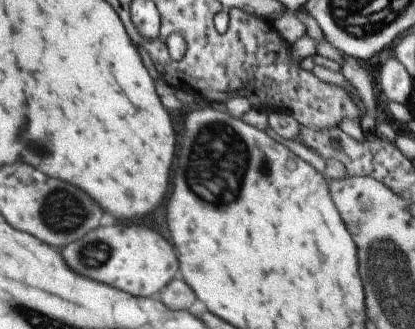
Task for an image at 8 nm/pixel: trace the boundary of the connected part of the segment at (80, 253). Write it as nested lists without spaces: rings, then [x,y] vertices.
[[[122,224],[100,226],[92,230],[84,238],[68,244],[62,250],[64,262],[70,270],[80,276],[98,280],[102,284],[114,286],[124,290],[132,296],[155,297],[174,278],[178,270],[178,258],[174,248],[154,230],[138,224],[124,224],[132,226],[132,232],[122,232]]]

